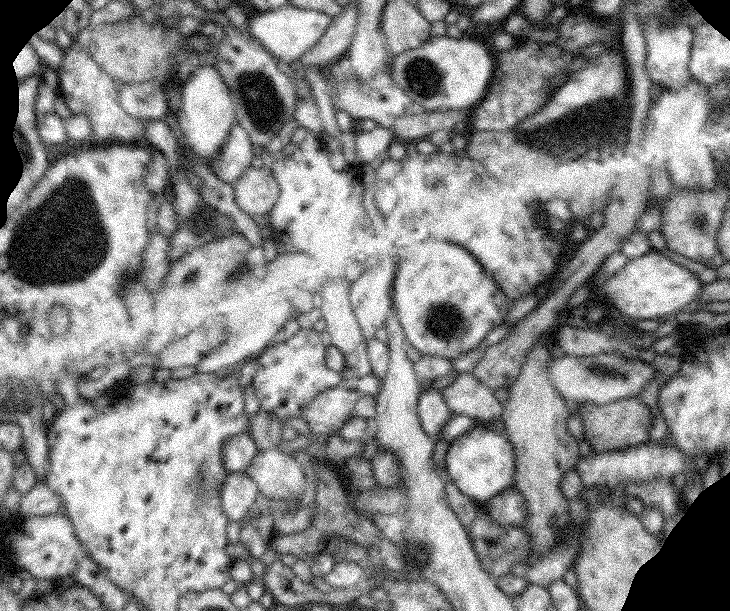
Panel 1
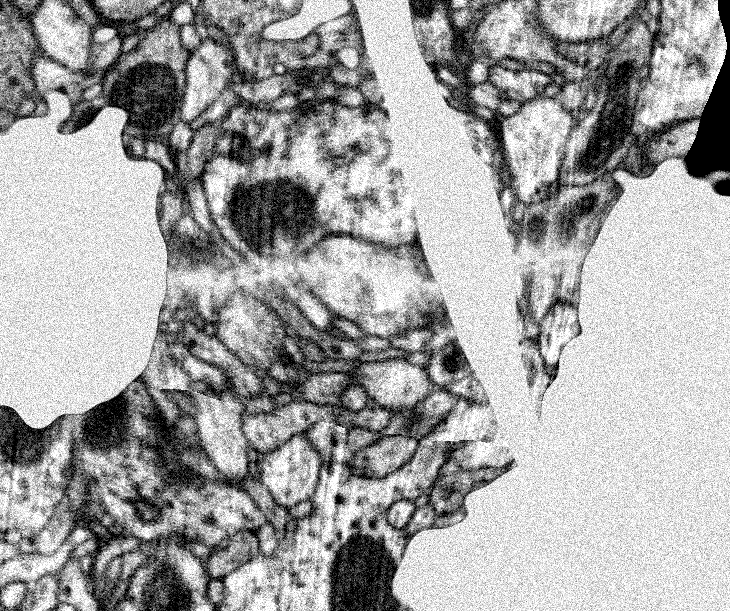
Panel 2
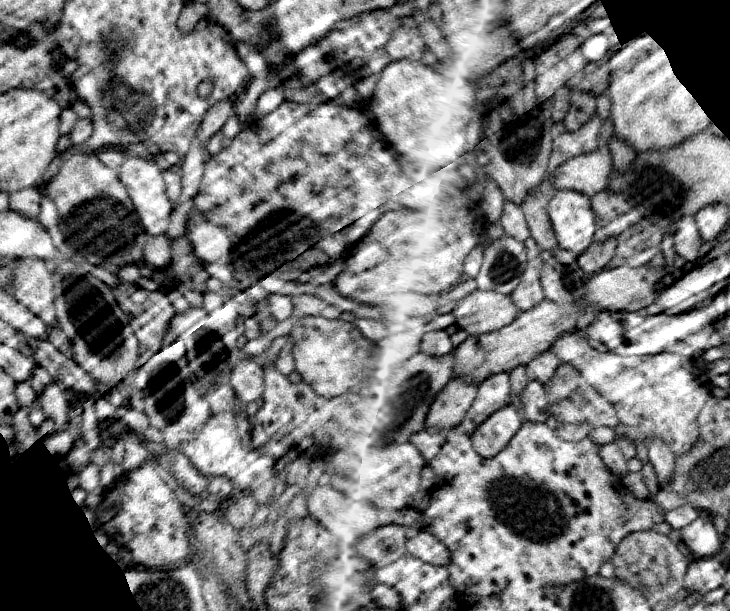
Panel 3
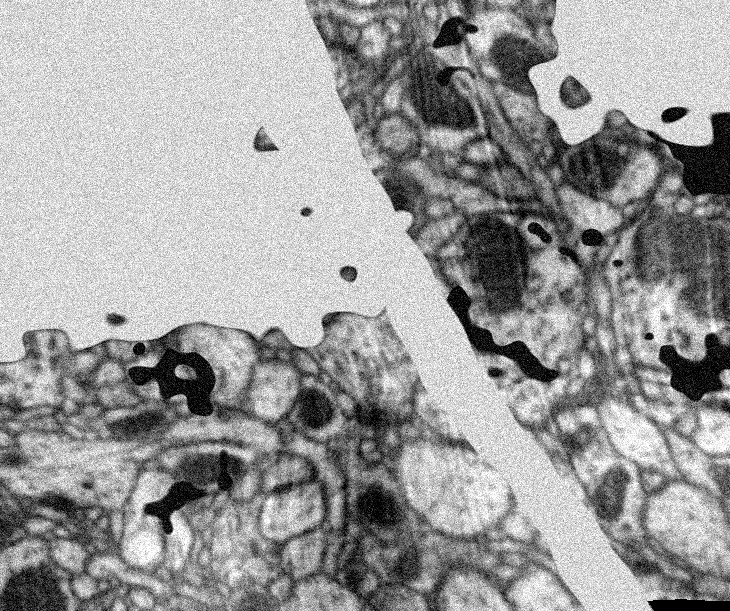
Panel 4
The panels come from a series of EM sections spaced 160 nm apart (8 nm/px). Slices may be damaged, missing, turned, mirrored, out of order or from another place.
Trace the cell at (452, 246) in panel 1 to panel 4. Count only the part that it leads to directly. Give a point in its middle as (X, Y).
(375, 358)

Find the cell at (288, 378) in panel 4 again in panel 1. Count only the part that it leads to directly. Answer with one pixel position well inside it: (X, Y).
(340, 318)

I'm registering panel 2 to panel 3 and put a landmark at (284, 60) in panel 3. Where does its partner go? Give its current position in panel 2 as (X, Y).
(448, 65)

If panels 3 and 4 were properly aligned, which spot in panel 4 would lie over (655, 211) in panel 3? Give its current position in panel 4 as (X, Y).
(246, 586)

